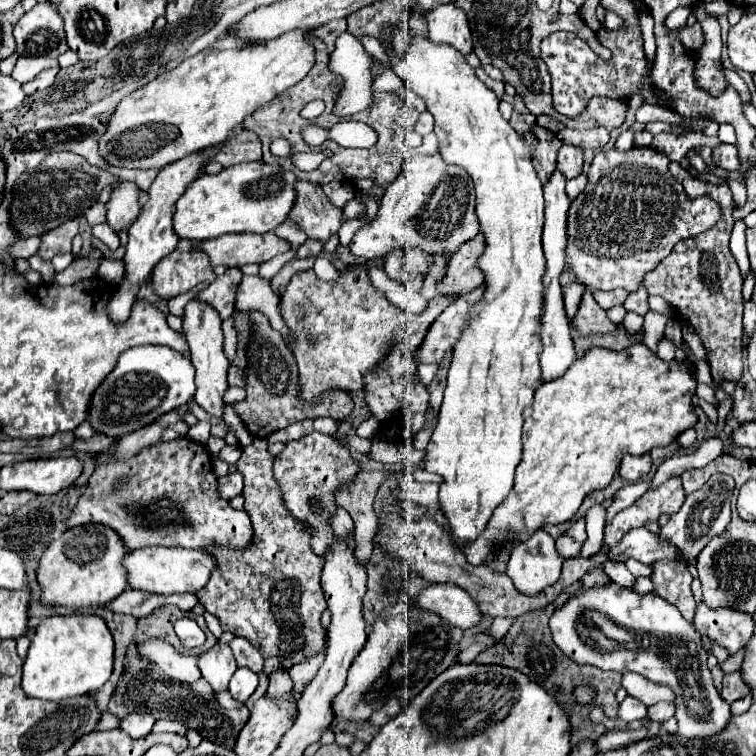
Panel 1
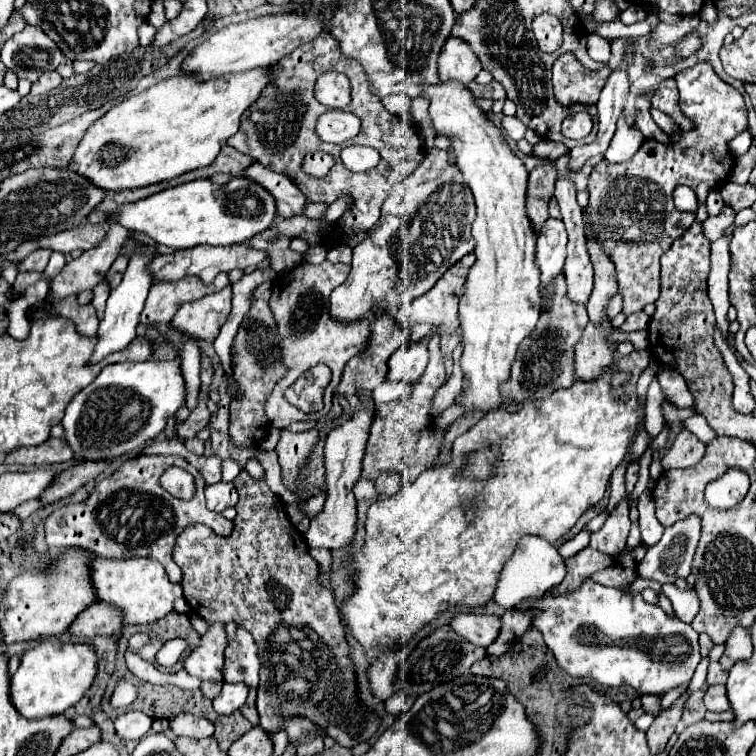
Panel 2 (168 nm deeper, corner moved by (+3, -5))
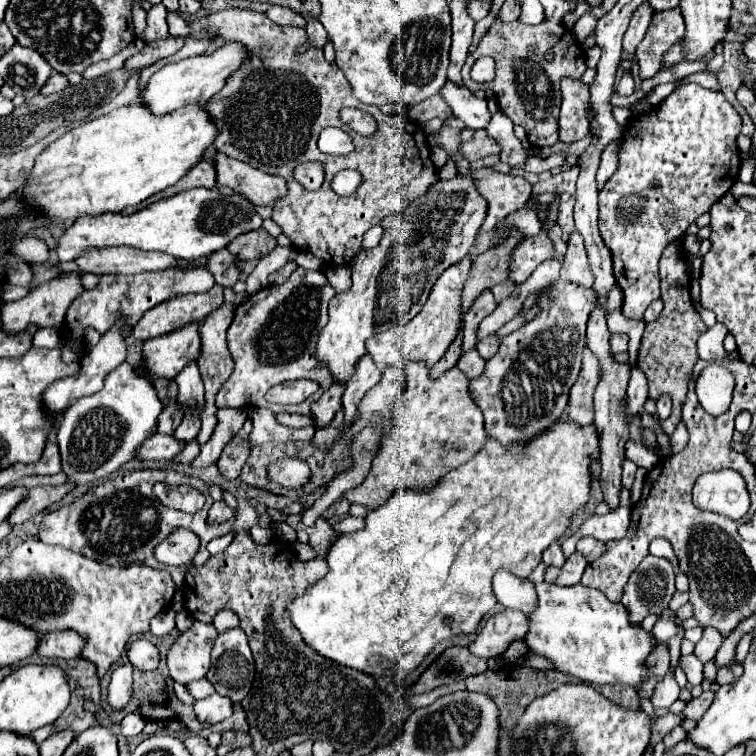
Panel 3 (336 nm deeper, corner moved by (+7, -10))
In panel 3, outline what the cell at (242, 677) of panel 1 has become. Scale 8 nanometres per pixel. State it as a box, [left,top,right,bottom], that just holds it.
[194,694,232,724]

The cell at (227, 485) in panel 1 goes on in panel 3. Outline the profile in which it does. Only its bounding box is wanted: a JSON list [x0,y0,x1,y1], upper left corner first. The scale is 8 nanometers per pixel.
[208,500,234,524]

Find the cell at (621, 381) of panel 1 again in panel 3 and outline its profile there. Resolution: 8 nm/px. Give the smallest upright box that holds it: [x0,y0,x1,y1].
[288,420,600,680]

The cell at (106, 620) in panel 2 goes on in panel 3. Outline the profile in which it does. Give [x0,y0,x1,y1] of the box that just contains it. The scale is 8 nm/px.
[38,632,86,658]

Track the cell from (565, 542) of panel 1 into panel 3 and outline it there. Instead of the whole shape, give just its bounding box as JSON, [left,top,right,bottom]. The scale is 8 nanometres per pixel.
[562,506,630,558]

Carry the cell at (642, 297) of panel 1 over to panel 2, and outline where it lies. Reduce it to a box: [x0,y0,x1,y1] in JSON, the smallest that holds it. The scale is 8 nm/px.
[620,311,650,331]

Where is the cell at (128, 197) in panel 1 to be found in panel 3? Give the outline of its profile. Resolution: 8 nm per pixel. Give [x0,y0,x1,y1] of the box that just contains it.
[2,272,84,334]

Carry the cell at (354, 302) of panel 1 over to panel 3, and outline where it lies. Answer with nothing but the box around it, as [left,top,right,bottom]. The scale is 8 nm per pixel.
[216,268,334,416]

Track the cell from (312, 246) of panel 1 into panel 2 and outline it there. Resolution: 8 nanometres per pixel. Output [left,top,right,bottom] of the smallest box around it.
[248,225,302,273]

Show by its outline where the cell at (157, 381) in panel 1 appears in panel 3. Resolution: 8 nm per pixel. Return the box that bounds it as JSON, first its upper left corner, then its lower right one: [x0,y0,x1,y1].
[58,362,164,484]

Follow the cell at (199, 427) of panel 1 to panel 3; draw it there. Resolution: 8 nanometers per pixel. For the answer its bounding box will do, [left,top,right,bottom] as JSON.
[196,304,236,444]

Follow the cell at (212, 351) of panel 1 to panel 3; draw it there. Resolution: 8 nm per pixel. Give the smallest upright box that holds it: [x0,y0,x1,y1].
[136,434,186,460]

